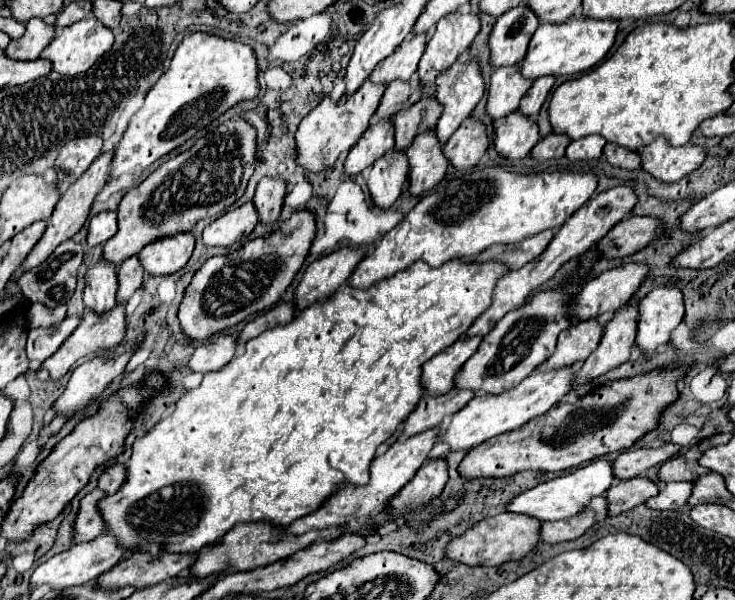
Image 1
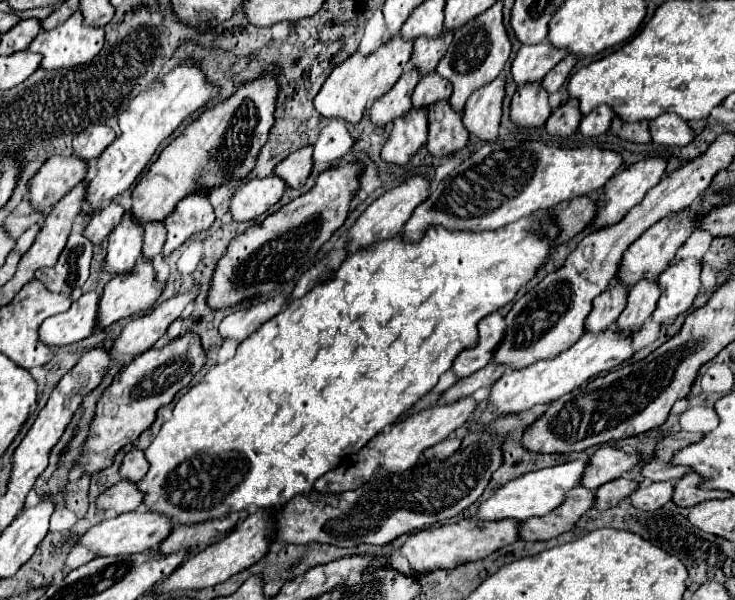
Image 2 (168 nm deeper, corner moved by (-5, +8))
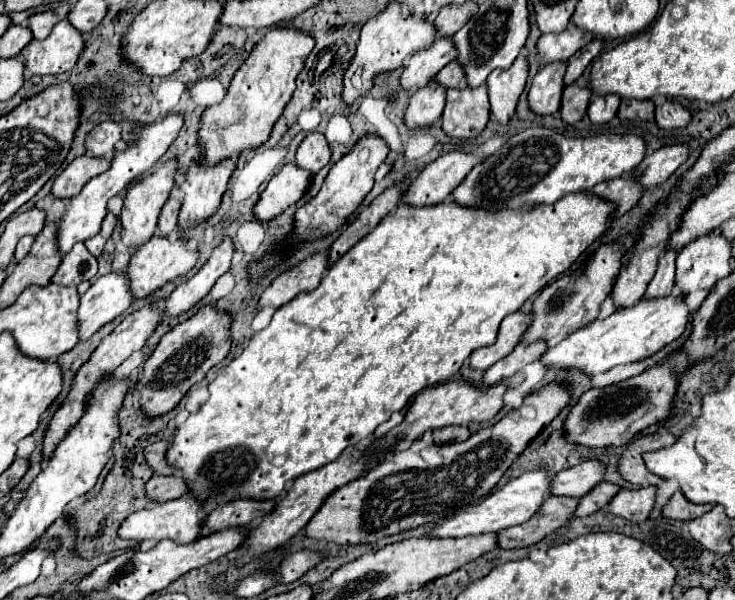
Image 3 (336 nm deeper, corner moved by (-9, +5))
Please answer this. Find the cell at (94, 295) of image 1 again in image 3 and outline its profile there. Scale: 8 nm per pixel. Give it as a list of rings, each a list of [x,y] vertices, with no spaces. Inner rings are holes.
[[[169,160],[161,170],[157,170],[155,174],[149,174],[145,176],[137,186],[129,188],[127,194],[125,194],[125,204],[123,204],[123,210],[121,210],[121,242],[127,246],[127,248],[139,248],[143,242],[147,242],[147,238],[153,238],[155,230],[157,230],[157,216],[163,208],[163,204],[167,202],[169,198],[169,192],[175,184],[175,166],[177,166],[177,160]]]

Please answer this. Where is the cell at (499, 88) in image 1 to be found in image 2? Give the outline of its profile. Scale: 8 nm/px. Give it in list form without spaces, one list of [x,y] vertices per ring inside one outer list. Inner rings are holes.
[[[547,39],[537,45],[521,45],[511,65],[511,73],[517,85],[543,79],[569,51],[553,47]]]

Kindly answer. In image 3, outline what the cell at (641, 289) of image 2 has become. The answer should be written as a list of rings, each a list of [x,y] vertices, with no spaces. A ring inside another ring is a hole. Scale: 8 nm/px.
[[[667,250],[657,264],[657,272],[653,276],[653,280],[647,286],[645,292],[645,300],[655,300],[655,298],[665,298],[671,294],[673,290],[673,282],[675,282],[675,258],[677,252],[675,250]]]

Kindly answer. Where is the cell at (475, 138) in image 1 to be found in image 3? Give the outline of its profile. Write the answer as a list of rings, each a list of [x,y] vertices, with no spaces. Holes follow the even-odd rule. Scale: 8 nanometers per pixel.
[[[519,56],[509,70],[493,70],[487,78],[491,116],[499,124],[507,124],[515,112],[517,100],[525,88],[527,62]]]

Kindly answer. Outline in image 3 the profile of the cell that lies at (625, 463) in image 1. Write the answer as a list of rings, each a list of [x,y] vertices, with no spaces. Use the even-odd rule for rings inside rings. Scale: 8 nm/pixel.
[[[585,460],[579,466],[557,472],[551,484],[551,492],[555,496],[581,498],[581,494],[591,492],[603,480],[605,472],[607,472],[607,466],[603,462]]]

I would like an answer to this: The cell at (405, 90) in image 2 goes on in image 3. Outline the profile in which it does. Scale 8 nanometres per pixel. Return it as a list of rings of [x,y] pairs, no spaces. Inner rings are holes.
[[[437,38],[427,50],[421,50],[407,60],[403,74],[399,78],[401,90],[415,92],[427,86],[427,80],[435,78],[435,74],[439,74],[439,70],[447,66],[447,62],[451,62],[453,58],[455,58],[453,40]]]

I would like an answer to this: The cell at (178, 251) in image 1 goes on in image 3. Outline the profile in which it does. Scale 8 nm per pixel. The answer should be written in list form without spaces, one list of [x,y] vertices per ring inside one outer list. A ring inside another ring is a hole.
[[[223,160],[213,168],[189,168],[187,176],[179,184],[183,192],[183,204],[179,212],[181,230],[189,230],[209,220],[219,210],[233,168],[233,160]]]

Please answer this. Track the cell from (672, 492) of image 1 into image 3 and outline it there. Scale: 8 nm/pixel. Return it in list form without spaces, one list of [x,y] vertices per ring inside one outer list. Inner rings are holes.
[[[645,486],[637,490],[619,490],[619,494],[609,502],[609,510],[621,518],[643,522],[653,510],[657,500],[657,486]]]

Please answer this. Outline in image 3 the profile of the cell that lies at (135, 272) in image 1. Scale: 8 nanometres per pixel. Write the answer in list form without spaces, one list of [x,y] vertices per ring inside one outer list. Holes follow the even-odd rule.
[[[171,196],[171,198],[165,202],[165,206],[161,208],[161,214],[159,214],[159,230],[157,230],[159,236],[167,238],[167,236],[177,228],[179,208],[181,208],[181,202],[179,202],[175,196]]]

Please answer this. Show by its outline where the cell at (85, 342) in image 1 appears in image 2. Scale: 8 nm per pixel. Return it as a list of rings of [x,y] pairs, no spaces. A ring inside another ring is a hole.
[[[141,257],[137,261],[137,265],[133,267],[133,271],[129,273],[121,273],[121,275],[115,275],[111,277],[111,281],[105,285],[105,291],[101,295],[101,305],[99,305],[99,327],[97,331],[105,329],[107,325],[123,319],[123,317],[129,317],[133,313],[139,313],[139,311],[145,311],[145,309],[151,309],[151,305],[157,301],[157,297],[163,293],[167,281],[157,281],[155,277],[155,269],[153,269],[153,261],[151,259],[145,259]]]

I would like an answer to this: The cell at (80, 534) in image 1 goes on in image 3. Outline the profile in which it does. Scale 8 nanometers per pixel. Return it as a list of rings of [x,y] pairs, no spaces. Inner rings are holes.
[[[153,476],[147,486],[147,498],[151,498],[151,502],[161,504],[167,500],[175,500],[179,496],[183,496],[187,492],[187,486],[183,482],[183,478],[175,478],[175,476]]]

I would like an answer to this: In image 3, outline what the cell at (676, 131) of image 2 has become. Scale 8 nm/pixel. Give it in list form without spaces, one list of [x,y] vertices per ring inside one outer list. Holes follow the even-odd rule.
[[[667,100],[655,108],[655,122],[663,130],[677,130],[685,128],[687,122],[691,122],[691,114],[679,102]]]

